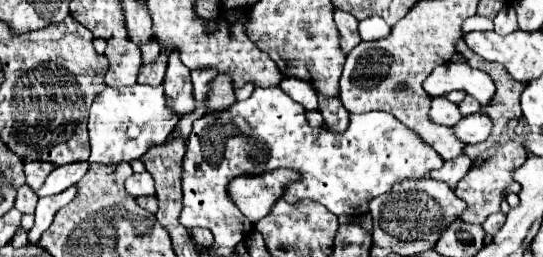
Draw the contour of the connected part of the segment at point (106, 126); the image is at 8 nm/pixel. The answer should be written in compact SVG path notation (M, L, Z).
M164 83L160 85L134 85L130 89L106 87L90 107L90 163L118 163L140 159L150 145L160 145L176 127L178 113L168 105Z

